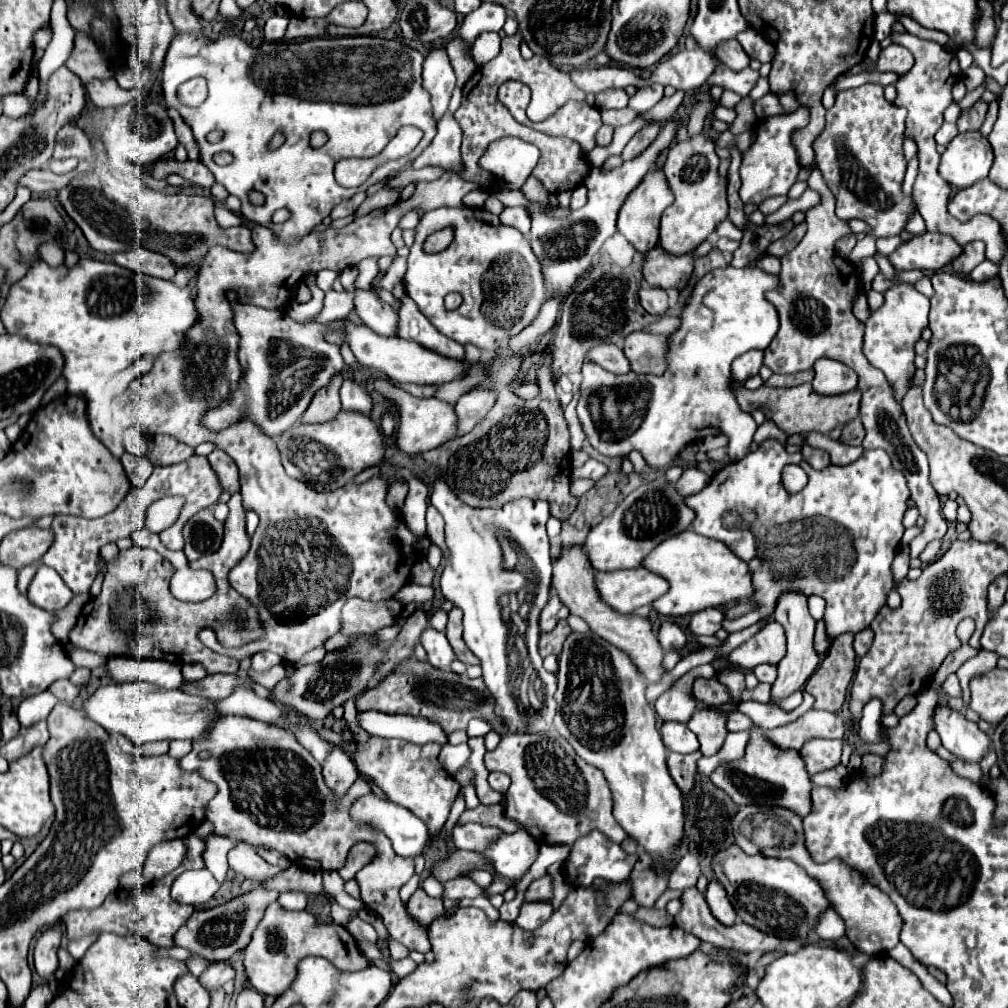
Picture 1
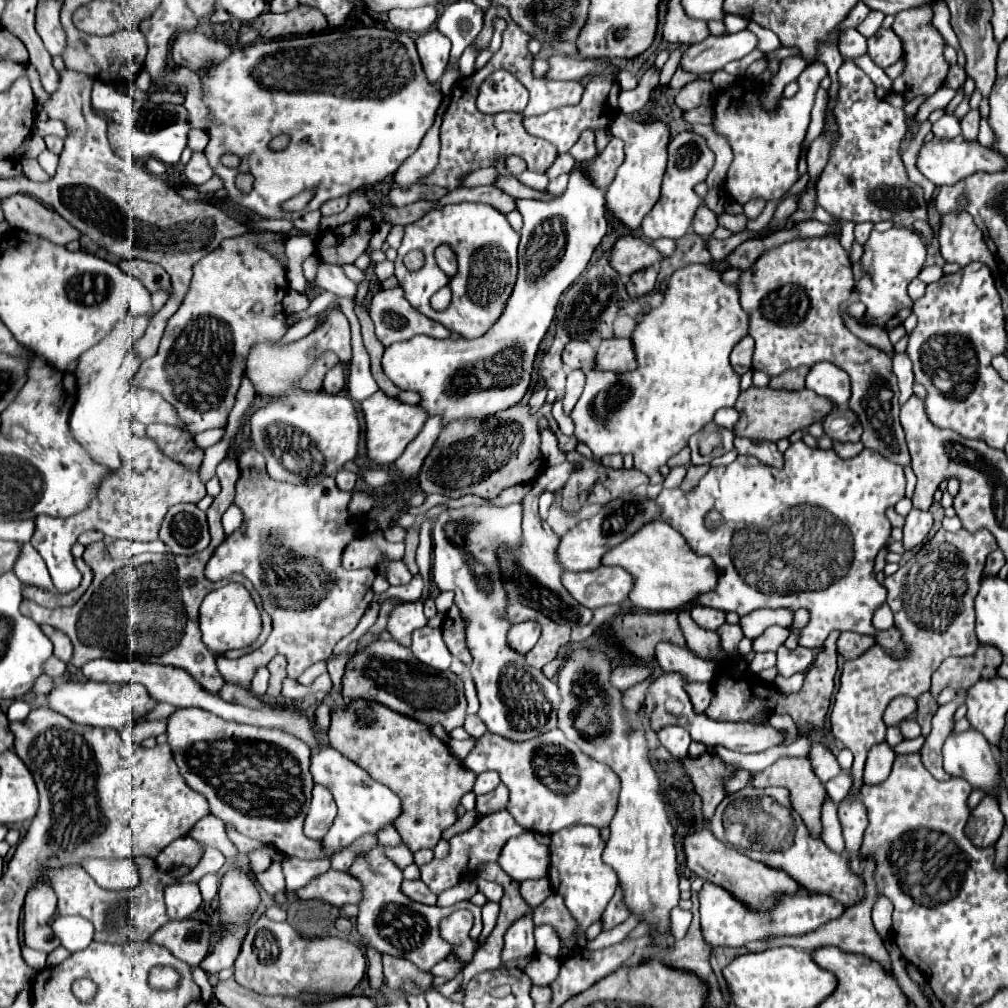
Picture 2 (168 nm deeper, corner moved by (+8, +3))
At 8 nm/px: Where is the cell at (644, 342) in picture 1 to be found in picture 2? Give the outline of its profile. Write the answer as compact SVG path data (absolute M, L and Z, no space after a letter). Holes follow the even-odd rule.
M605 339L599 343L595 353L595 369L597 371L613 371L625 373L637 367L635 351L629 339Z

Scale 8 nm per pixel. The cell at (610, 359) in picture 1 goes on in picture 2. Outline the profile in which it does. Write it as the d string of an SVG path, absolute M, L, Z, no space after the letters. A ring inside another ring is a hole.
M571 341L561 353L561 359L571 369L593 369L595 363L595 347L589 341Z

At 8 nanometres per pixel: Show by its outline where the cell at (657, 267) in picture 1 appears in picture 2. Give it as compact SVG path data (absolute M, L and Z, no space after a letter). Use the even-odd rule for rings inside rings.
M623 235L619 237L613 247L609 249L607 261L619 275L629 277L639 269L645 269L649 265L659 265L663 255L655 251L647 241L641 241L639 237L633 235Z

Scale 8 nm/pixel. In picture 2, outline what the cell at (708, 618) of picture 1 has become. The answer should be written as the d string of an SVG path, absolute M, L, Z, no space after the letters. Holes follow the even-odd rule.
M693 605L691 617L699 627L709 631L717 631L725 623L725 611L715 611L713 607L703 607L703 605Z

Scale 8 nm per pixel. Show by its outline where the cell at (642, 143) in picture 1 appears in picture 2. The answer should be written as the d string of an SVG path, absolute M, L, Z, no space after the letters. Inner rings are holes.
M613 137L613 139L609 139L607 147L595 157L595 161L589 161L583 167L583 171L587 171L587 175L591 175L595 179L595 183L599 183L599 187L607 189L607 185L615 177L615 169L621 163L623 163L623 141Z

